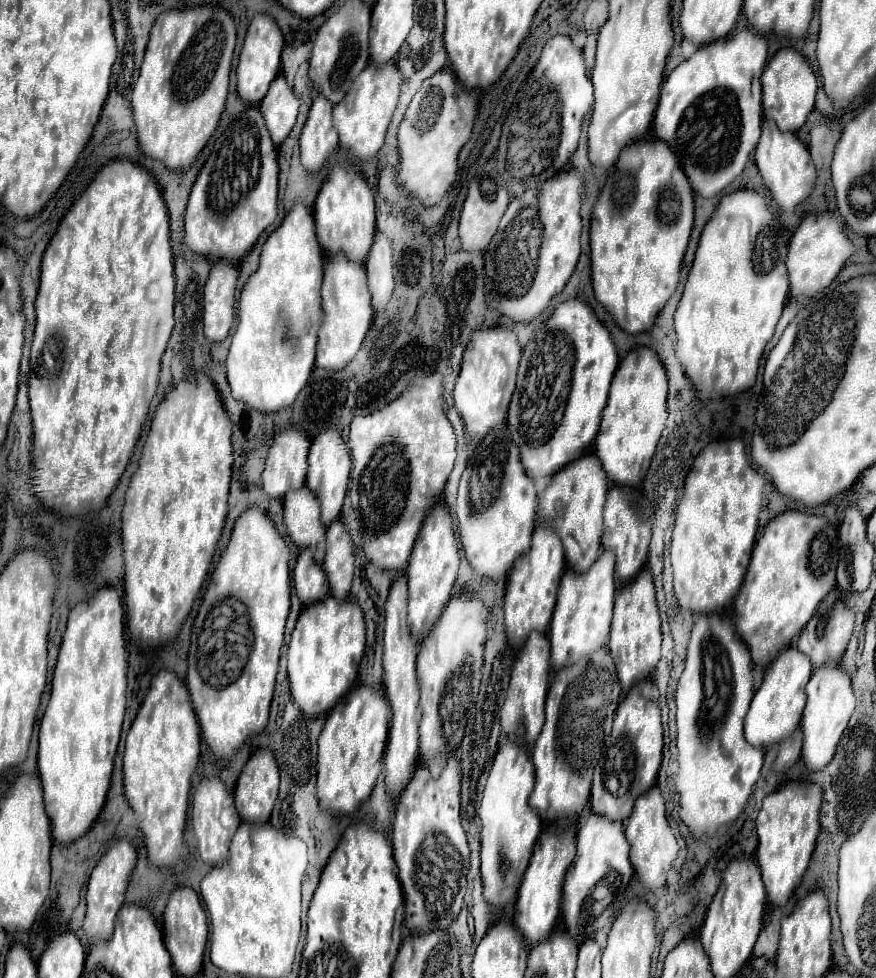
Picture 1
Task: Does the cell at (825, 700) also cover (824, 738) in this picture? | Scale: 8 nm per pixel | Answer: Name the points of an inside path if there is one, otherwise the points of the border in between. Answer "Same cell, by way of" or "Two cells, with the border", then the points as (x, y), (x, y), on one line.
Same cell, by way of (826, 719)

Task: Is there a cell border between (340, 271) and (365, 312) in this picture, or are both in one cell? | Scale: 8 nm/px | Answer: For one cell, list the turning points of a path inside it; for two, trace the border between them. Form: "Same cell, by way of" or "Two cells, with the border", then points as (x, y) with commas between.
Same cell, by way of (339, 277)

